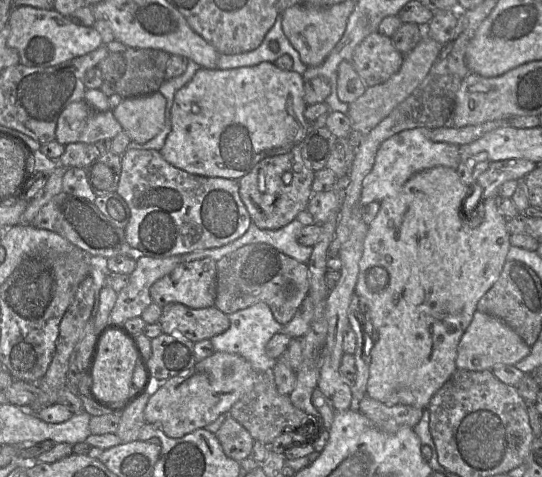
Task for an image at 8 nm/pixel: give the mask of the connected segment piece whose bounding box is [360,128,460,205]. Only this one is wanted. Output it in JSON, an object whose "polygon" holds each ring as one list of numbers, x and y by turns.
{"polygon":[[427,128,404,130,388,138,380,145,373,167,363,180,361,205,373,201,381,202,387,197,395,196,412,176,421,171,436,166,446,166,456,170,460,163,460,146,432,141,430,139,431,131]]}

